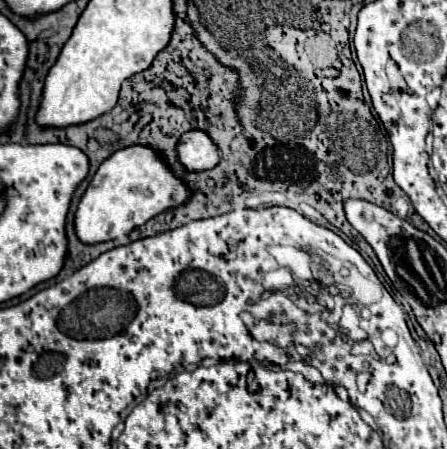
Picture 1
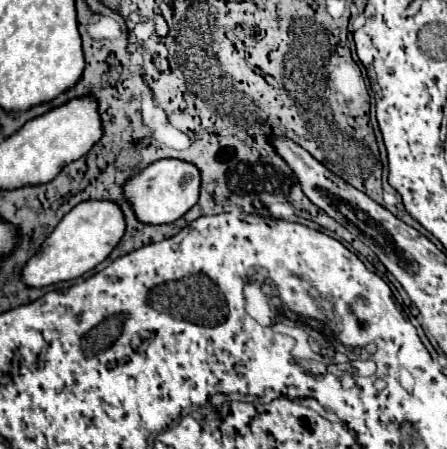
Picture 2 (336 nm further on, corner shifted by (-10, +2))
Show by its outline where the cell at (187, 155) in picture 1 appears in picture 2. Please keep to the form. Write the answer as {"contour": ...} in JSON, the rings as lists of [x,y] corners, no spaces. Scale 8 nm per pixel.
{"contour":[[[160,159],[134,177],[126,179],[122,187],[122,199],[134,211],[136,219],[144,225],[166,225],[180,219],[196,201],[200,191],[200,171],[180,159]]]}

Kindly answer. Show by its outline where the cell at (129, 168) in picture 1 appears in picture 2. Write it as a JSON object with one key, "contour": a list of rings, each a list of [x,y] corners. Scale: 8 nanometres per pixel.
{"contour":[[[84,201],[76,205],[64,219],[56,225],[52,235],[42,243],[38,255],[28,259],[24,271],[20,273],[20,281],[26,287],[48,287],[60,281],[72,281],[88,271],[92,271],[98,263],[102,263],[110,251],[118,245],[124,235],[124,215],[122,211],[108,201]]]}

